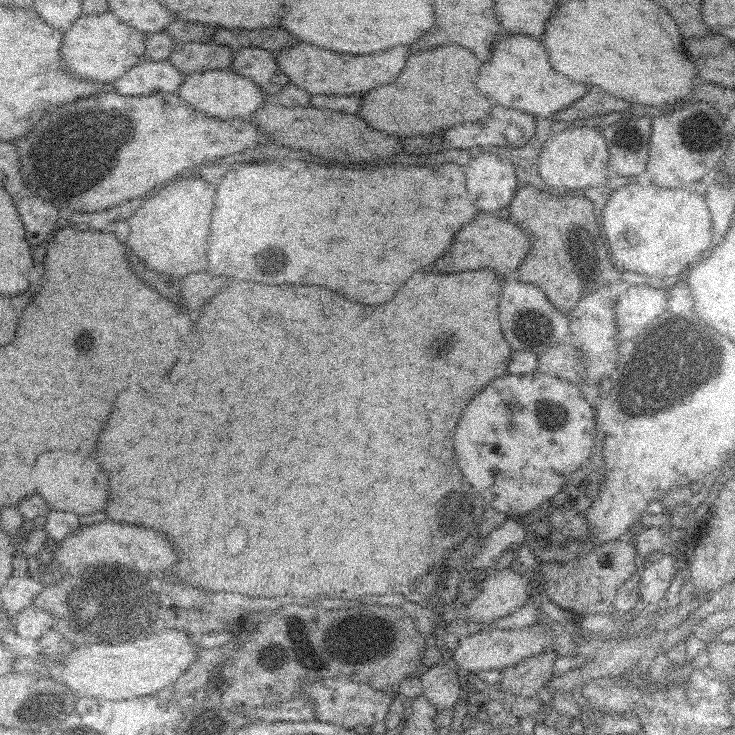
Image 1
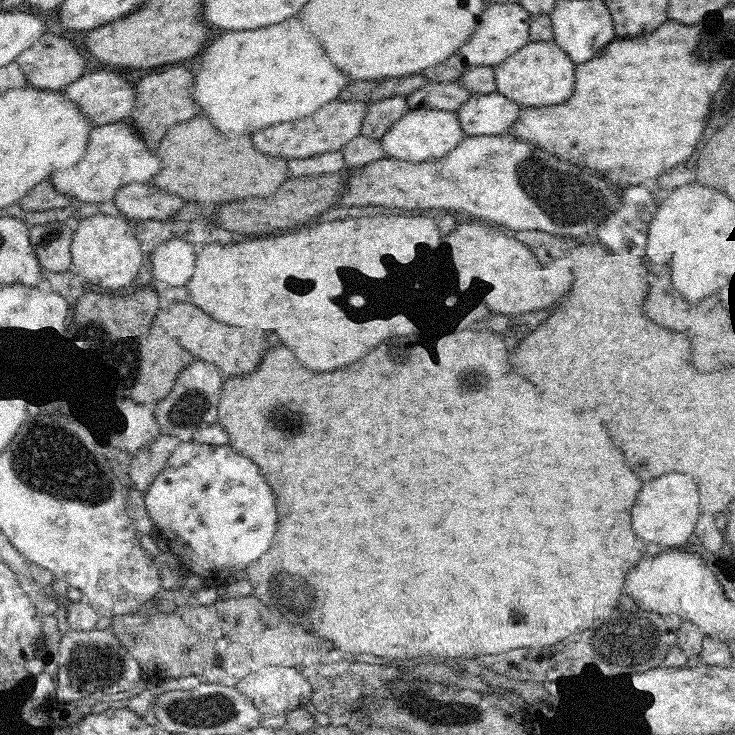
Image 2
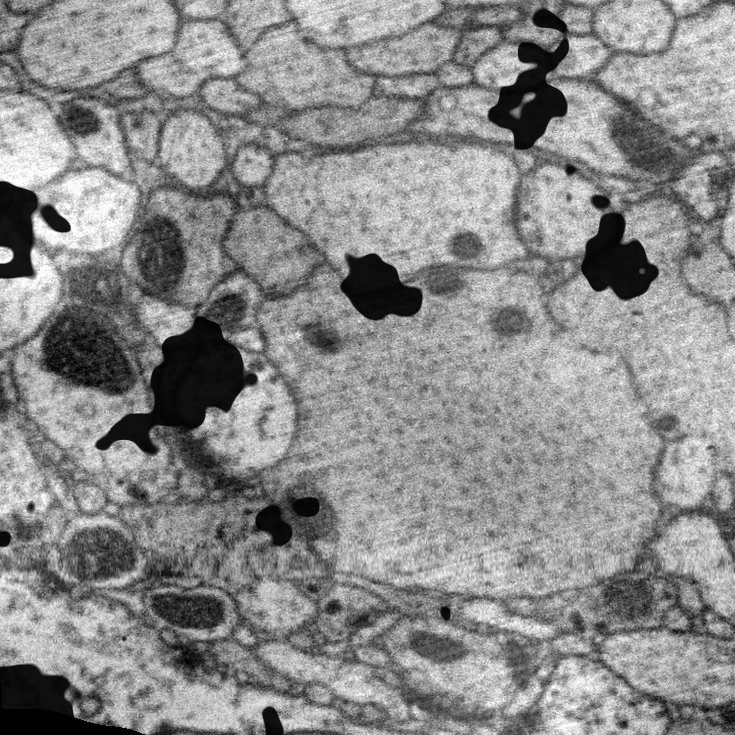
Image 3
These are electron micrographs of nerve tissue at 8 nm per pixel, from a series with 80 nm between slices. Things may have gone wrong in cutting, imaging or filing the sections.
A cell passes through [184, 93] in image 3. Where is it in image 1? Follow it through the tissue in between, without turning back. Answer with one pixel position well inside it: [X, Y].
[520, 77]

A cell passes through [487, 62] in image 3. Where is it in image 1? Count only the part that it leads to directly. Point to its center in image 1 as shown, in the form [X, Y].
[221, 94]

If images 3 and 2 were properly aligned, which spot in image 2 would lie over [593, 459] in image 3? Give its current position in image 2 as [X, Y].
[575, 508]

